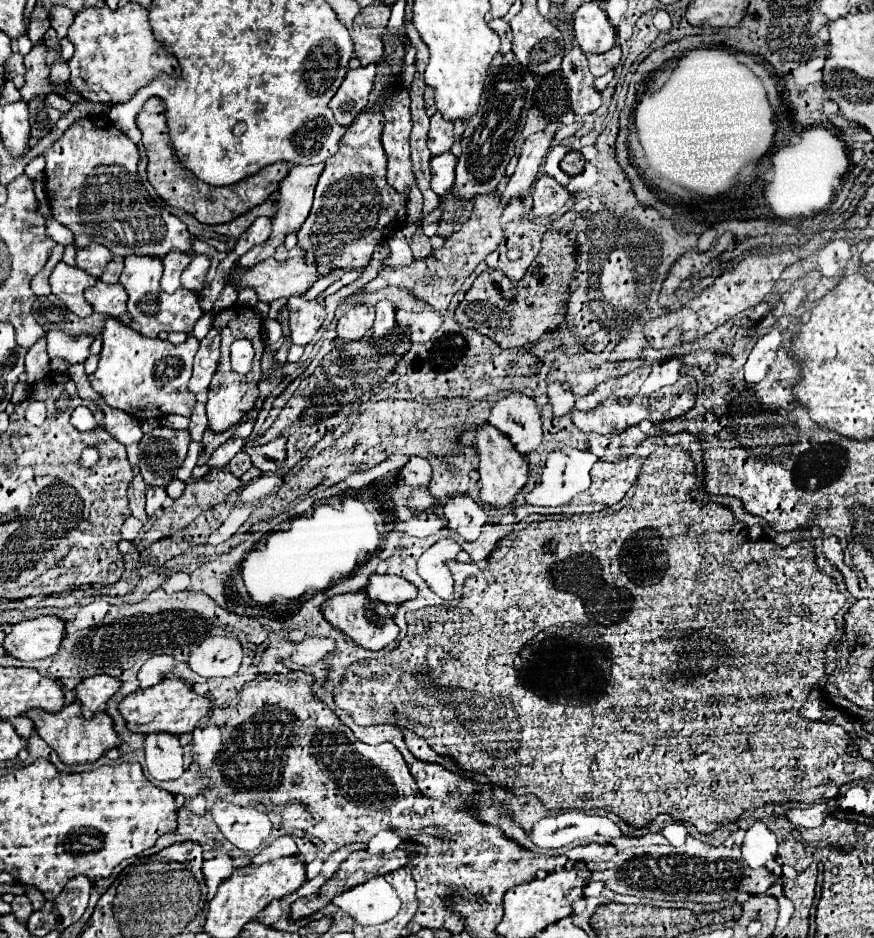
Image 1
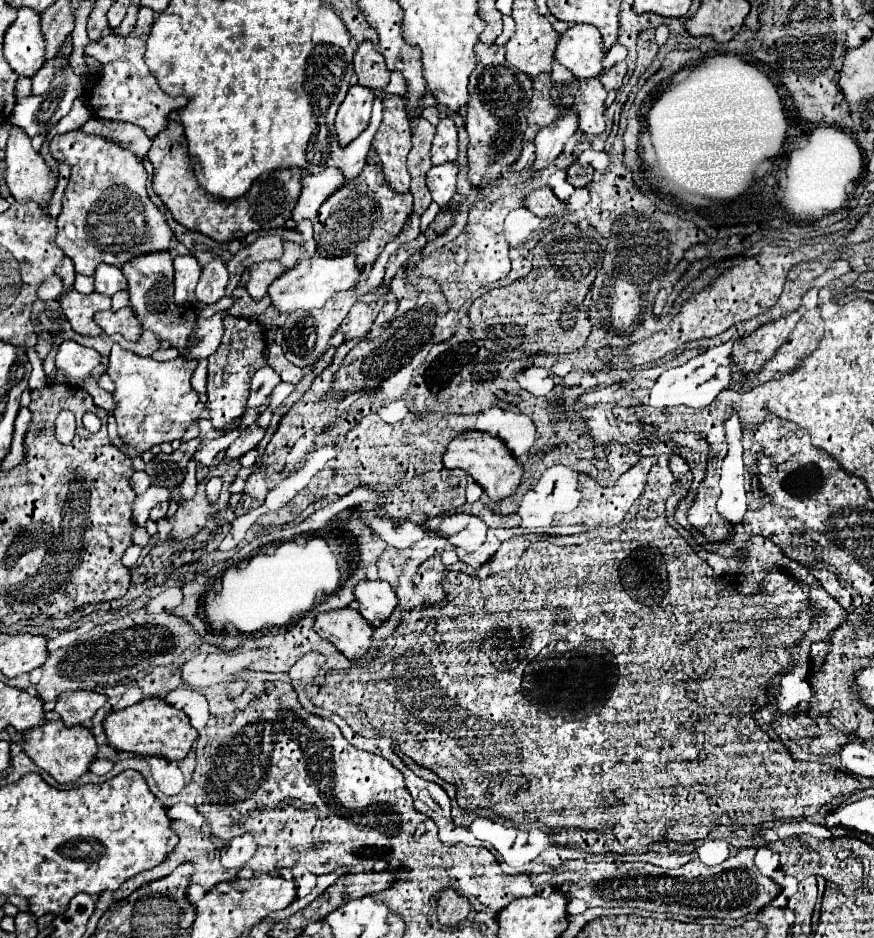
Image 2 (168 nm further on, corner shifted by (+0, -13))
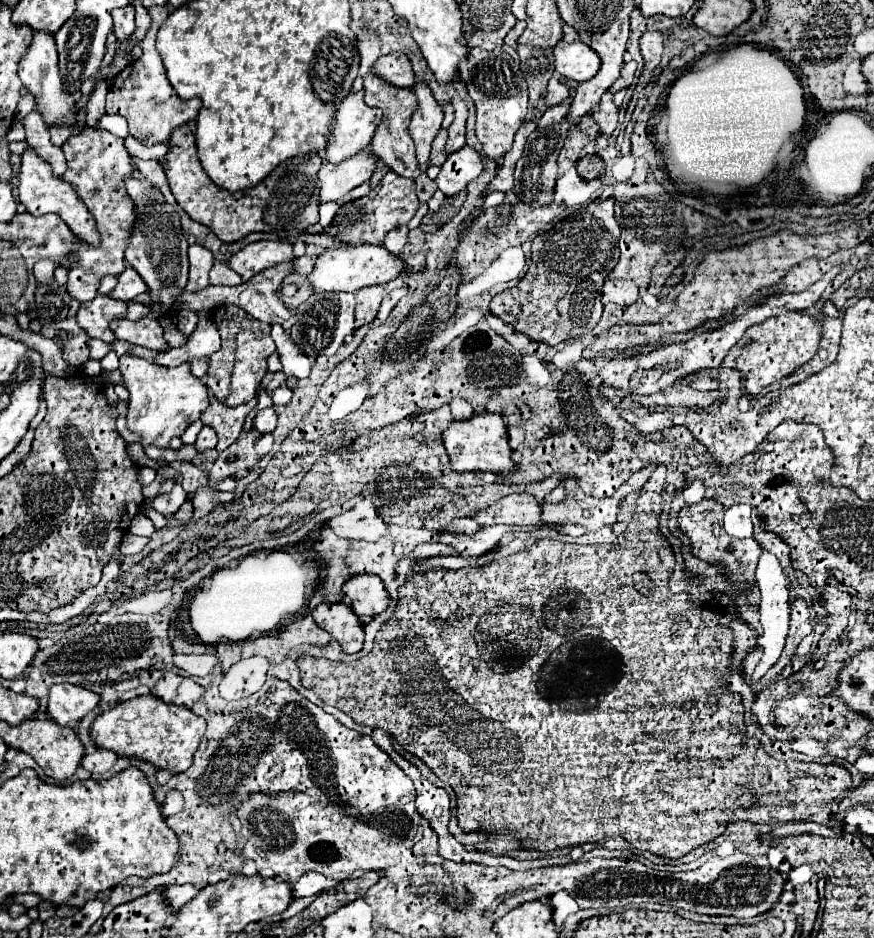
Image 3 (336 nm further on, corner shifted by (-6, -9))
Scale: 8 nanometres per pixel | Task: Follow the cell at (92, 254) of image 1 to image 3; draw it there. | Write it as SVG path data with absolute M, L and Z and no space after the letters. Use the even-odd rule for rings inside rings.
M128 267L118 275L118 285L110 295L114 299L120 299L120 301L132 301L134 297L138 297L144 291L148 291L146 283L142 281L142 277L132 267Z

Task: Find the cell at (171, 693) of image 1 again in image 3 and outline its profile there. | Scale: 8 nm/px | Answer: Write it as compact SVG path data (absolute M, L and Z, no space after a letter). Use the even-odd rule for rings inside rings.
M140 695L130 701L118 703L108 711L100 713L90 725L90 737L94 745L114 751L120 757L138 757L174 775L184 773L190 767L204 731L204 717L196 715L188 707L168 705L152 695Z

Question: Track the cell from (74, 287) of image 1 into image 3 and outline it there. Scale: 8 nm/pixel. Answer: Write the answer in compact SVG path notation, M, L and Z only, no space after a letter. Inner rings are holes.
M96 295L90 303L80 305L76 321L86 331L88 337L102 339L112 345L116 341L116 337L110 329L110 323L114 319L124 319L126 309L128 309L128 305L122 301L116 301L108 295Z

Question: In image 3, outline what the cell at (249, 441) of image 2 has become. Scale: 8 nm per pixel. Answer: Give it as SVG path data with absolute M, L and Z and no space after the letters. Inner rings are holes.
M274 407L270 409L262 409L258 411L258 415L254 417L254 429L258 429L258 433L272 433L276 429L278 423L278 413L274 411Z

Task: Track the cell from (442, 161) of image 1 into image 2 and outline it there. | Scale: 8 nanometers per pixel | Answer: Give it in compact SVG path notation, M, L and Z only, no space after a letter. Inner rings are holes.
M442 163L438 167L432 167L426 175L428 189L432 193L432 199L444 207L452 195L456 193L456 175L458 175L458 165L456 163Z

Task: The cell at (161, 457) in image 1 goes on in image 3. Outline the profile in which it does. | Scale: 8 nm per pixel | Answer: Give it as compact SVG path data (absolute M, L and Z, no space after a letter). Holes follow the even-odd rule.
M202 427L202 431L200 431L194 447L196 447L196 451L206 451L206 449L214 449L216 443L218 443L216 431L212 427Z

